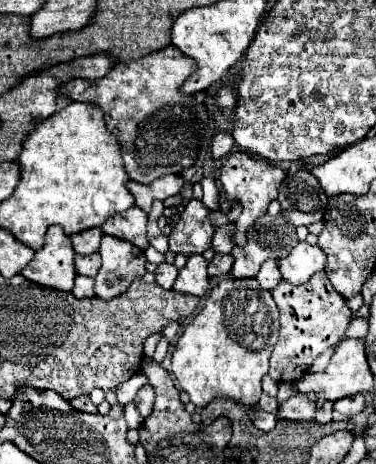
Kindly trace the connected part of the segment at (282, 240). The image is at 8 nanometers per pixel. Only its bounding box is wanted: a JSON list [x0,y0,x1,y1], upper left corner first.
[230,215,296,279]

